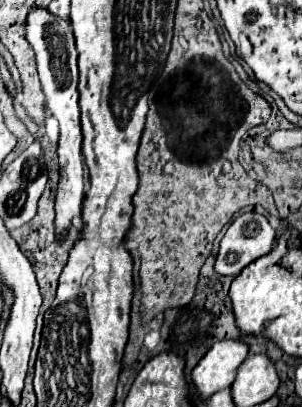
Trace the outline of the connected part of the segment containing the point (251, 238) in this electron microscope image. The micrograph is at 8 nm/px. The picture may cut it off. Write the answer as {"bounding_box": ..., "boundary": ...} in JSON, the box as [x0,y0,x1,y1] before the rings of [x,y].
{"bounding_box":[215,213,275,275],"boundary":[[[243,213],[223,235],[215,259],[215,271],[221,275],[239,275],[251,261],[273,249],[275,229],[265,215]]]}

